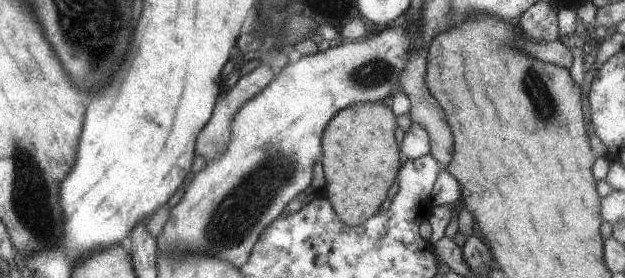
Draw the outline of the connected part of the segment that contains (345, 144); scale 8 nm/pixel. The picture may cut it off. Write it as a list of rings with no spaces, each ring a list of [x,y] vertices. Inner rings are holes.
[[[383,101],[363,102],[338,110],[323,129],[321,166],[325,184],[322,194],[339,220],[347,226],[354,227],[365,222],[386,203],[387,190],[400,167],[395,118],[390,106]]]

